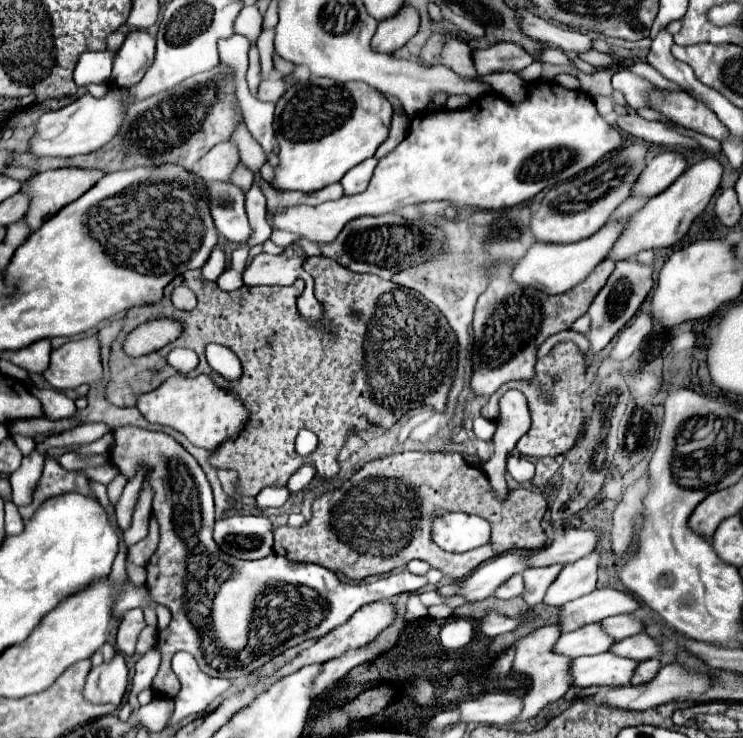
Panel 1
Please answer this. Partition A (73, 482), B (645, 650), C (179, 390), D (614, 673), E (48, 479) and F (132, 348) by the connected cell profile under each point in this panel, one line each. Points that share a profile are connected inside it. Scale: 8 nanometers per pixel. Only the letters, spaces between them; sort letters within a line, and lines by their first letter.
A E
B
C
D
F

